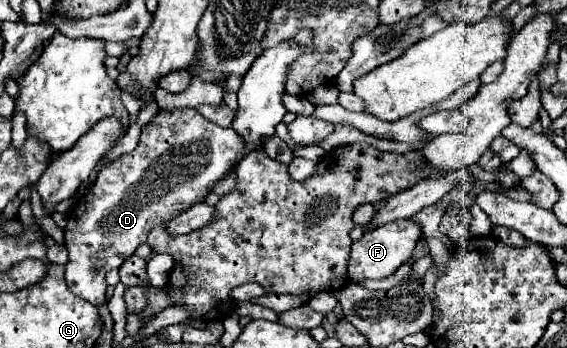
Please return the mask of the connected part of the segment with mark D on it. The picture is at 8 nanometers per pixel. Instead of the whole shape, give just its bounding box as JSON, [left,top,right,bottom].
[65,109,247,305]

